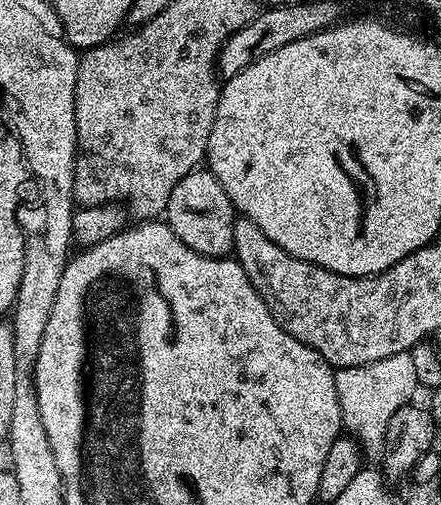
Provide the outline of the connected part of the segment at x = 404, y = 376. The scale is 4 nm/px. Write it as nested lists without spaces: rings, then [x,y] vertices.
[[[403,351],[394,353],[394,357],[382,357],[382,361],[370,361],[370,365],[341,367],[336,371],[334,385],[338,389],[343,430],[355,440],[367,458],[369,455],[379,460],[384,454],[384,434],[386,425],[390,425],[390,417],[394,417],[398,409],[409,406],[411,399],[408,398],[418,391],[411,354]]]

